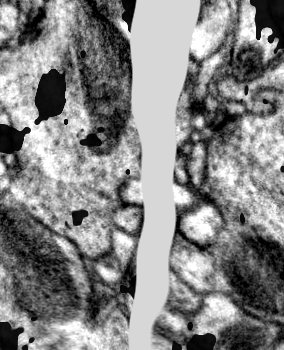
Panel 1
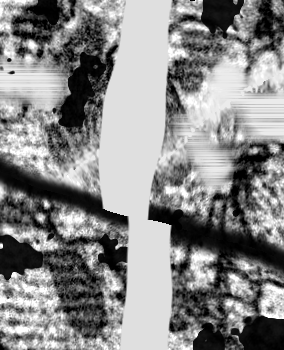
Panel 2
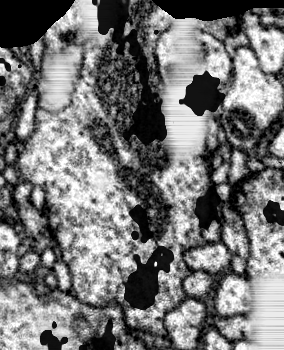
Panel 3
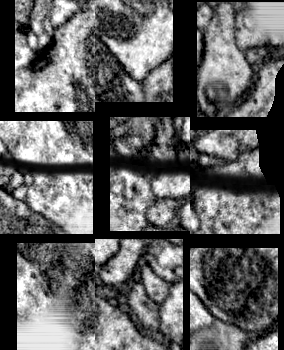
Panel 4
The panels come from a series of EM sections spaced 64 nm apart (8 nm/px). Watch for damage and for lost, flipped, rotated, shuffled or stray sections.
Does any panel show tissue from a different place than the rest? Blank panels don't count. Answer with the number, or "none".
none

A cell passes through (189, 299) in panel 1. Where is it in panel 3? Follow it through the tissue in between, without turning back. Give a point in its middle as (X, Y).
(218, 348)

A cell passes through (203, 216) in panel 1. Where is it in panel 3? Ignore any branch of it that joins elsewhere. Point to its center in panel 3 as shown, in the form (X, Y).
(234, 297)

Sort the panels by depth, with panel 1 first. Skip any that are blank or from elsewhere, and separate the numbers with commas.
1, 4, 2, 3

